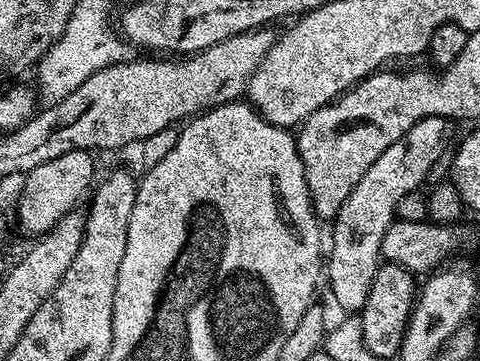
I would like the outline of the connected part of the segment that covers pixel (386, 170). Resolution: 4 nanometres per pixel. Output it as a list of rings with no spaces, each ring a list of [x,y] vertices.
[[[437,117],[423,118],[421,122],[414,124],[410,132],[394,140],[394,144],[390,144],[390,148],[386,148],[386,152],[382,152],[382,156],[378,156],[378,160],[374,160],[370,168],[366,168],[362,180],[354,184],[354,192],[346,196],[346,204],[342,204],[335,218],[331,219],[332,251],[329,254],[327,251],[326,254],[326,278],[327,281],[328,278],[332,281],[333,300],[346,310],[344,312],[359,312],[364,309],[366,298],[370,296],[370,286],[374,284],[374,276],[382,264],[382,236],[386,236],[386,228],[390,228],[390,224],[397,221],[396,209],[402,196],[420,190],[425,185],[427,173],[433,168],[434,162],[449,149],[448,126],[449,119]]]

